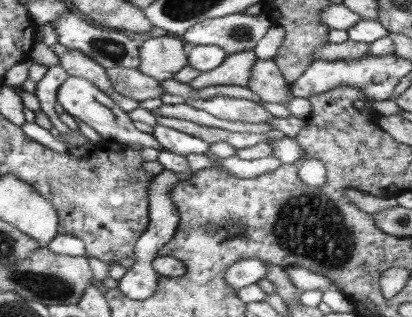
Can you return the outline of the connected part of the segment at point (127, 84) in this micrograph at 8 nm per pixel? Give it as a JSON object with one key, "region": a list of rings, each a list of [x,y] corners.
{"region":[[[112,67],[106,70],[117,93],[137,101],[161,97],[164,89],[160,82],[141,73],[138,68]]]}

